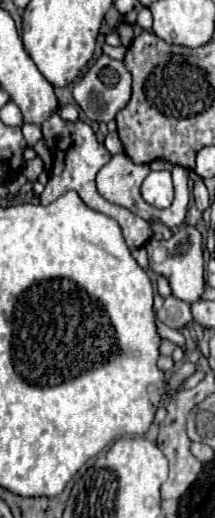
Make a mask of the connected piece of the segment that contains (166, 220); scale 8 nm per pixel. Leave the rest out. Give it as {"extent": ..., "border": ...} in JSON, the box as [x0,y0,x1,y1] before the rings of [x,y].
{"extent":[97,155,189,229],"border":[[[113,155],[113,157],[109,159],[109,163],[107,163],[107,165],[99,171],[99,175],[97,175],[97,189],[99,189],[99,193],[101,193],[107,201],[117,203],[117,205],[129,209],[131,213],[135,213],[135,215],[139,215],[139,217],[143,217],[143,219],[147,219],[147,221],[159,221],[159,223],[163,223],[163,225],[169,227],[169,229],[183,225],[183,223],[185,223],[185,213],[187,213],[187,201],[189,201],[189,185],[183,183],[183,189],[185,189],[185,191],[183,191],[183,203],[177,205],[175,209],[149,207],[149,205],[143,201],[139,190],[150,171],[148,164],[135,164],[131,159],[123,157],[123,155]]]}

